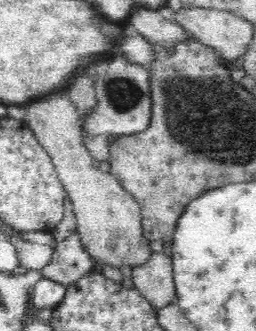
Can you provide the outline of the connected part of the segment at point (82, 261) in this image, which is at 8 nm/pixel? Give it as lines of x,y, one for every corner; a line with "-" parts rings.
75,233
57,243
50,264
41,271
44,278
68,286
97,268
97,263
83,247
79,234

